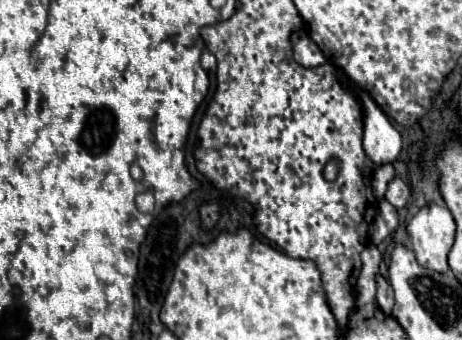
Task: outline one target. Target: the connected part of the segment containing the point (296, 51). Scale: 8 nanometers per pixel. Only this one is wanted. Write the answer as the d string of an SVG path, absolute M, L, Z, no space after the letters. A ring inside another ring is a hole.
M302 34L298 38L298 42L293 45L293 59L304 68L314 68L314 66L320 66L326 62L320 48L306 34Z

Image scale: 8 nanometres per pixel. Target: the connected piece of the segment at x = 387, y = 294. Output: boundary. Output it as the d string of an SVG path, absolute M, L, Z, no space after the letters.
M376 274L376 282L378 282L378 306L382 308L384 314L390 314L392 312L392 306L394 306L394 292L392 292L392 286L390 282L382 276L382 274Z

